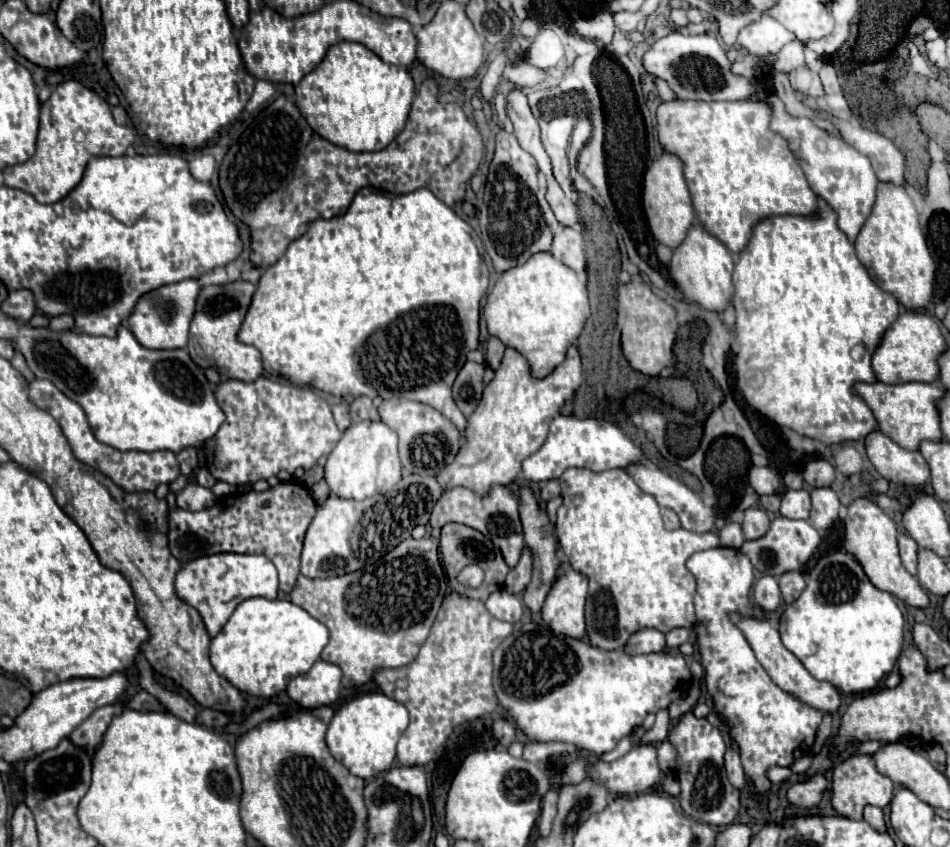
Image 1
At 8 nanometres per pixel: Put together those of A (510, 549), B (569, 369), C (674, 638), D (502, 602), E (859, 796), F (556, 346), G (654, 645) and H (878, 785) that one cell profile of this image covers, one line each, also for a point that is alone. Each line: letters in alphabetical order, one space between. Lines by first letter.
A
B
C
D
E H
F
G

